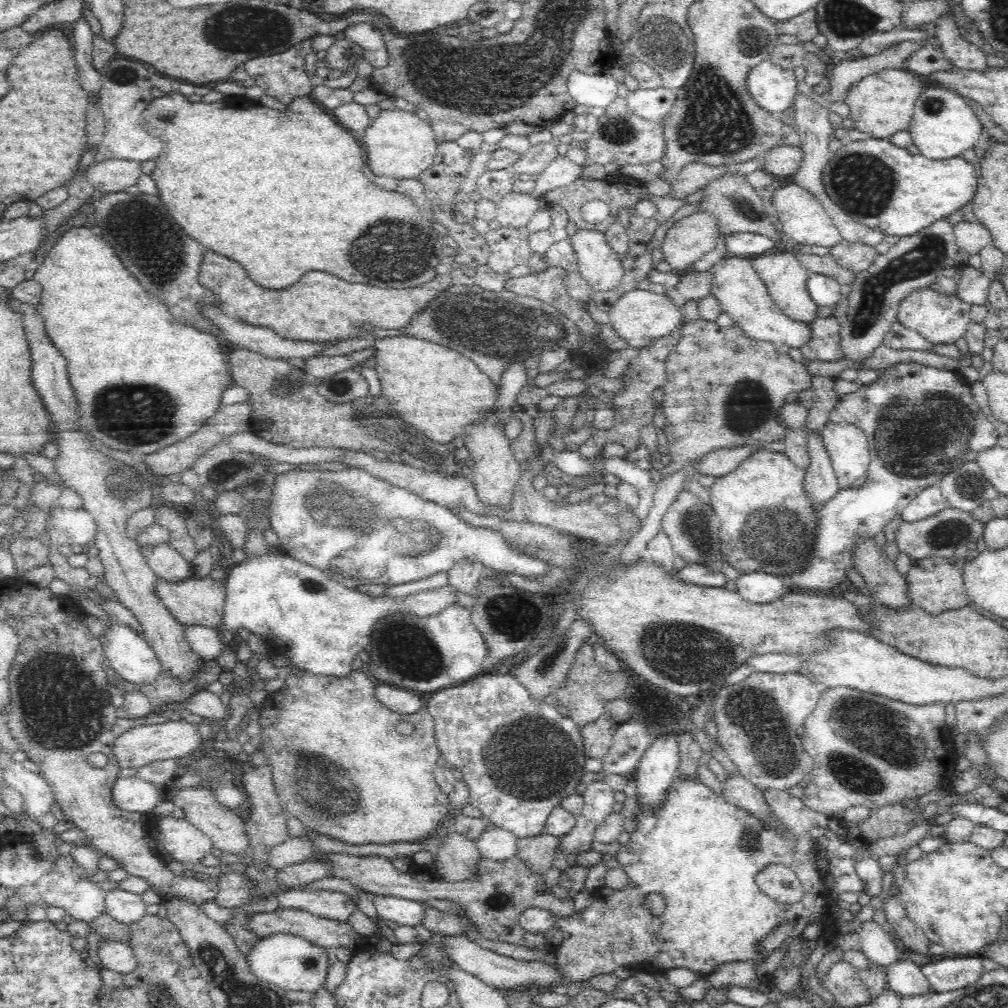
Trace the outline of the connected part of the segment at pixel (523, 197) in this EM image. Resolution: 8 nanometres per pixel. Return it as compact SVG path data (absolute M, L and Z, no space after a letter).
M520 191L506 192L495 204L495 221L502 227L526 227L539 208L539 200Z

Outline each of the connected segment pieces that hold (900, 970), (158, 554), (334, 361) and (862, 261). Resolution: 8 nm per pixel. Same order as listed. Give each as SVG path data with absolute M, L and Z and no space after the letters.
M909 959L896 960L894 965L883 969L887 986L894 992L905 996L916 996L930 990L930 983L924 977L921 966Z
M169 542L156 544L156 546L140 546L140 552L150 568L164 580L178 582L191 574L191 563L172 548Z
M371 347L361 352L352 352L347 356L314 356L305 360L304 368L301 370L307 374L309 380L323 379L346 368L353 368L357 364L361 366L368 364L374 355L375 350Z
M842 239L832 247L829 256L838 262L840 267L858 274L868 271L870 266L874 265L874 261L878 260L879 254L872 246Z

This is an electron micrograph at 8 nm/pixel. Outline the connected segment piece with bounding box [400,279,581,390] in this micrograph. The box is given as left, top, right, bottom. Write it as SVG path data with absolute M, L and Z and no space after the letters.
M457 279L438 296L432 296L432 300L422 310L418 310L408 320L408 324L400 328L400 331L408 336L440 344L466 356L470 361L476 363L476 366L486 373L486 376L490 377L492 383L496 385L496 390L499 389L499 382L506 365L522 363L528 358L538 357L546 350L556 350L556 348L568 348L569 353L572 354L579 348L581 342L581 338L578 336L580 331L578 331L576 323L552 305L531 296L520 296L505 289L489 292L476 284L464 286Z

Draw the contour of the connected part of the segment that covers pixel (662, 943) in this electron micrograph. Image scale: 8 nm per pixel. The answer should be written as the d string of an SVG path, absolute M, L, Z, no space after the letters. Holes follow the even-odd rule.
M676 772L666 796L664 796L663 803L661 806L654 811L646 811L640 809L634 816L636 820L637 828L634 832L630 833L630 841L626 845L622 845L618 852L614 855L615 859L618 861L619 866L628 875L628 885L626 885L621 891L608 890L608 887L604 886L604 890L598 890L598 898L594 899L592 904L587 908L580 911L574 911L570 916L554 916L553 912L549 910L544 910L543 908L538 908L537 906L531 907L530 909L524 910L519 916L519 923L522 925L524 930L532 932L534 934L546 933L549 928L556 927L562 930L563 940L561 944L556 947L553 951L557 958L555 968L559 969L559 974L565 982L575 982L575 981L589 981L597 974L608 974L614 973L614 971L621 966L630 966L636 964L638 968L659 968L661 971L668 971L672 968L684 967L688 968L698 976L707 976L712 974L726 962L734 962L734 960L751 960L756 962L756 966L760 965L764 957L760 955L760 941L776 924L781 922L788 922L788 920L794 920L797 917L804 917L811 920L811 922L816 922L822 924L823 928L826 930L826 934L837 936L840 929L834 923L834 918L832 913L823 912L824 904L830 899L830 889L824 886L822 872L817 867L816 856L818 855L819 848L816 844L816 840L811 837L811 831L815 827L827 828L827 823L829 818L820 814L819 812L810 810L803 803L800 798L792 797L786 791L780 790L765 790L763 792L764 799L770 807L770 813L779 821L776 827L768 827L764 821L756 818L751 812L740 808L739 806L734 806L730 804L722 795L718 795L712 791L712 789L703 783L700 783L698 777L690 778L688 775L682 775L680 772ZM766 864L785 864L786 866L791 866L796 873L799 875L799 879L802 881L804 887L804 896L800 899L800 902L795 902L794 904L782 904L772 900L769 896L762 893L754 880L756 872L760 872L762 868L766 868ZM650 892L657 892L664 897L666 901L665 911L658 917L654 918L644 907L644 896L650 894Z

